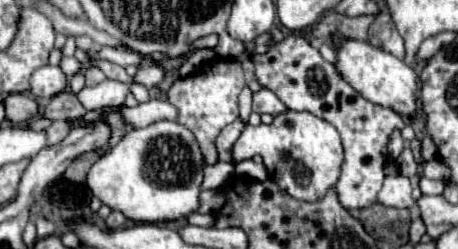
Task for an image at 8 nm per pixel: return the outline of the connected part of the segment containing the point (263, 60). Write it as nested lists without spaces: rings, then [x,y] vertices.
[[[287,35],[281,43],[275,43],[269,53],[251,57],[257,71],[257,81],[271,89],[291,111],[309,111],[329,121],[343,139],[345,163],[337,181],[339,203],[345,209],[371,207],[377,201],[377,193],[383,185],[383,167],[387,159],[389,137],[395,129],[403,129],[403,119],[381,105],[373,105],[361,97],[341,73],[327,63],[315,47],[309,45],[301,35]]]

